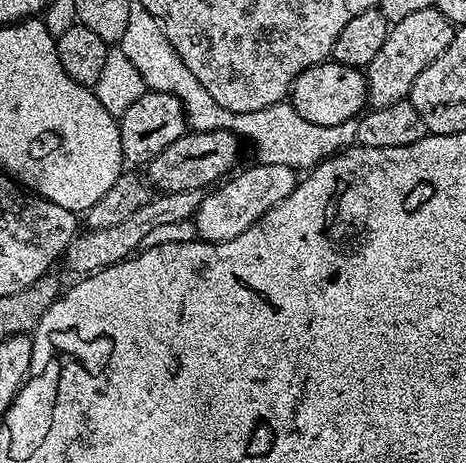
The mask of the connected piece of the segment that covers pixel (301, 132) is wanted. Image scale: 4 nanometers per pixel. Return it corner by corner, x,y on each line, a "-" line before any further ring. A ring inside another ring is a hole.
206,97
203,104
205,105
205,122
206,130
230,130
232,134
240,136
242,139
251,141
257,145
257,162
263,164
283,164
298,172
308,171
310,168
317,166
325,158
331,158
334,154
341,153
347,146
354,145
357,141
357,123
356,121
344,122
343,124
311,124
311,120
303,120
299,112
288,101
277,102
271,108
263,108
259,112
230,112
215,100

